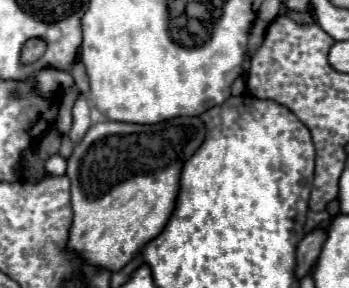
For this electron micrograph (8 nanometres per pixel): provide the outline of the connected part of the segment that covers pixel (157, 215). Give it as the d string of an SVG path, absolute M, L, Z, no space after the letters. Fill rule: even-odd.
M176 117L156 125L132 125L104 121L88 129L88 133L74 145L68 159L68 177L72 179L72 209L74 221L70 229L68 249L84 257L92 265L108 271L120 271L132 257L164 229L170 219L180 191L180 171L186 157L192 157L204 143L206 125L200 117Z

